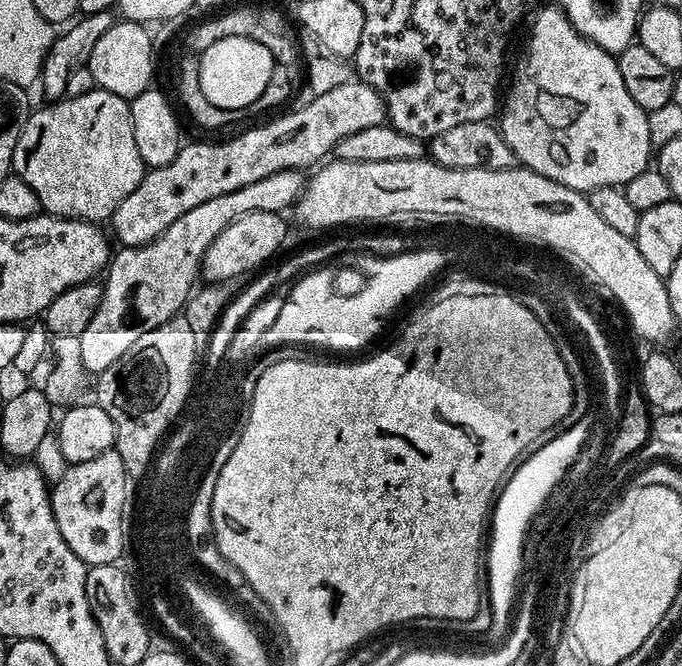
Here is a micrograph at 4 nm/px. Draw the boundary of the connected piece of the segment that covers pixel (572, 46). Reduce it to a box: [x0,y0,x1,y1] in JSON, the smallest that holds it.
[498,6,654,194]

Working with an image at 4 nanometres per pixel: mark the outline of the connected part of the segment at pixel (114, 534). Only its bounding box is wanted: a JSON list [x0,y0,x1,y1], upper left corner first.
[51,451,130,566]

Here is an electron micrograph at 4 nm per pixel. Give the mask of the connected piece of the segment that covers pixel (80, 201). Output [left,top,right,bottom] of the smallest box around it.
[12,86,146,221]

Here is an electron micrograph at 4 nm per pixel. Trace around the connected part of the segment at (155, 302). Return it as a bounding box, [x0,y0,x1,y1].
[79,168,306,374]

